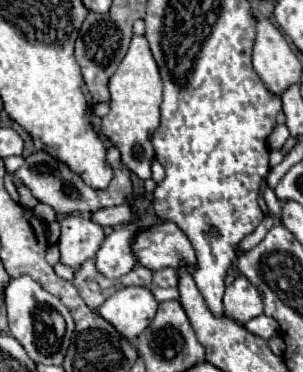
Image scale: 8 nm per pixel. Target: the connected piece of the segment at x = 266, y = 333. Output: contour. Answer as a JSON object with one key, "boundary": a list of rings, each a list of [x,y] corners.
{"boundary":[[[258,315],[254,319],[250,319],[246,325],[244,325],[250,333],[262,337],[262,339],[270,339],[274,335],[278,335],[278,321],[274,321],[272,317],[266,317],[266,315]]]}

